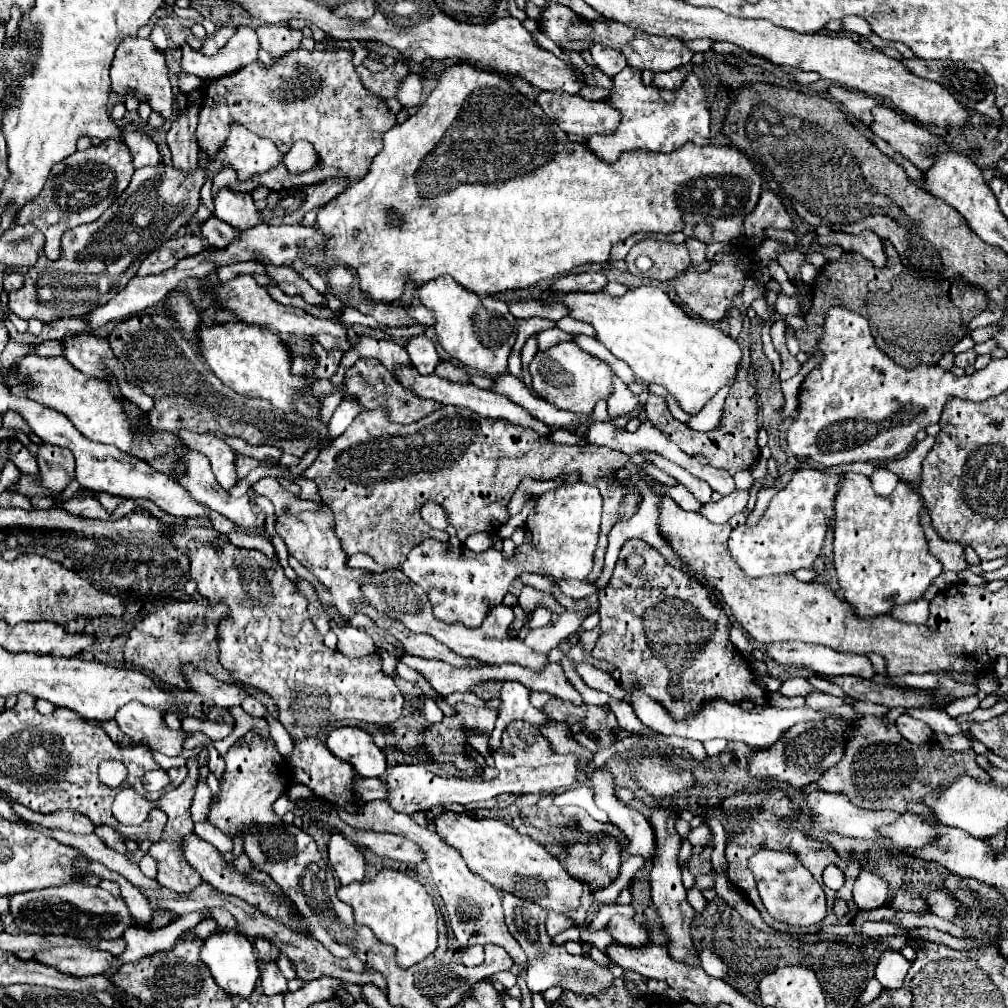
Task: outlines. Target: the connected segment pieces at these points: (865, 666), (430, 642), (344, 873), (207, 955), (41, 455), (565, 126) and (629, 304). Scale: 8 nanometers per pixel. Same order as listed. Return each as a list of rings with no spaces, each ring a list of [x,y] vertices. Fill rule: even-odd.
[[[782,641],[768,643],[764,651],[770,659],[782,665],[804,667],[822,675],[860,675],[872,679],[876,675],[872,663],[864,655],[840,655],[830,647],[800,643],[800,641]]]
[[[368,605],[368,611],[364,611],[364,615],[368,615],[378,627],[382,627],[390,635],[394,635],[404,645],[408,655],[418,655],[418,657],[426,657],[426,659],[438,659],[438,661],[444,661],[444,663],[456,665],[456,667],[474,667],[474,665],[480,667],[482,665],[478,659],[468,659],[468,657],[460,657],[460,655],[452,653],[448,647],[444,647],[442,643],[438,643],[430,635],[412,633],[410,629],[404,627],[402,621],[396,621],[396,619],[392,619],[388,615],[382,615],[372,605]]]
[[[332,833],[328,839],[328,861],[334,867],[342,885],[364,879],[364,855],[340,833]]]
[[[216,931],[210,937],[206,937],[200,949],[200,961],[208,967],[216,985],[224,989],[228,995],[250,997],[256,987],[256,981],[260,979],[260,967],[258,967],[254,947],[248,941],[248,937],[238,931]]]
[[[42,445],[38,449],[38,467],[40,467],[40,477],[32,479],[30,475],[22,475],[18,481],[16,493],[22,493],[22,495],[56,495],[56,493],[66,489],[70,479],[74,479],[72,453],[64,451],[62,447]]]
[[[542,91],[538,105],[550,119],[558,121],[562,131],[578,137],[610,135],[616,131],[622,117],[608,101],[594,103],[566,91]]]
[[[658,287],[628,289],[622,297],[608,293],[568,293],[552,295],[552,299],[568,305],[574,319],[594,325],[598,341],[628,363],[638,379],[664,385],[692,417],[718,389],[730,385],[742,367],[742,349],[736,339],[704,319],[690,317]]]

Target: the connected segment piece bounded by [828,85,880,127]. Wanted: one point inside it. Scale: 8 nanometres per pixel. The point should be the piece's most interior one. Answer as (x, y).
(859, 105)

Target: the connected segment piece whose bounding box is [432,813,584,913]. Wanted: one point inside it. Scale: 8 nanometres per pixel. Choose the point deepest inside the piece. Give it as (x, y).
(512, 862)

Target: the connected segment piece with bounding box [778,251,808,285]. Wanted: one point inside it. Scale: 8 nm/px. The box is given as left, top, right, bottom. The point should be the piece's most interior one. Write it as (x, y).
(790, 261)

